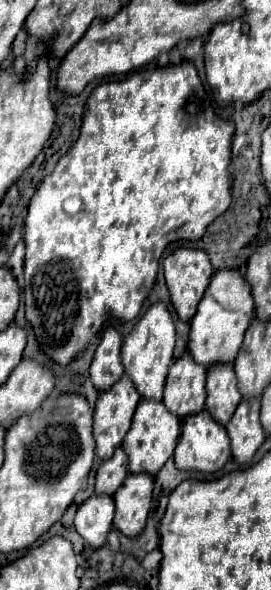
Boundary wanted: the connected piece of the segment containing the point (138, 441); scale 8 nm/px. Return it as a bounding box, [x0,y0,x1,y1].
[123,400,181,476]

